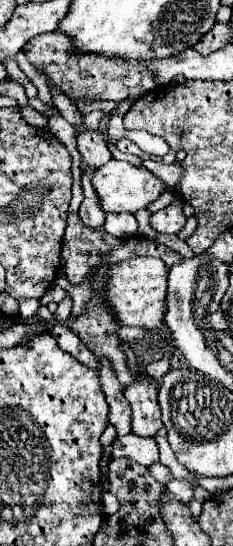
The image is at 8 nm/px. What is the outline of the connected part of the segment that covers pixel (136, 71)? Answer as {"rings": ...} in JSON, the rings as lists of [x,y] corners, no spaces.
{"rings":[[[44,33],[40,37],[32,37],[32,41],[28,41],[28,45],[24,45],[24,51],[28,55],[28,61],[44,71],[70,99],[76,99],[76,97],[90,97],[90,99],[110,99],[110,101],[120,101],[128,95],[136,95],[136,97],[142,97],[146,95],[148,91],[152,91],[156,87],[154,83],[154,77],[152,73],[148,73],[144,69],[144,61],[150,61],[150,59],[140,59],[140,61],[124,61],[122,57],[100,57],[98,53],[82,53],[80,57],[70,57],[68,53],[68,37],[64,37],[64,33]]]}

